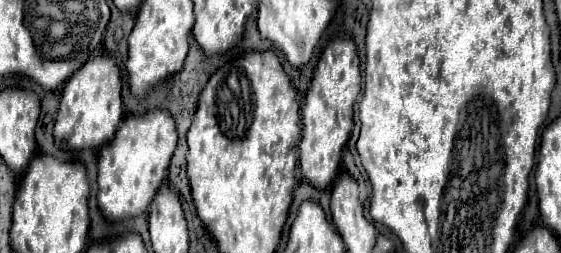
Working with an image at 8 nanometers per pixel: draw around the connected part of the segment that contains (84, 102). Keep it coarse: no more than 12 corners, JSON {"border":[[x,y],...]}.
{"border":[[121,56],[89,58],[65,82],[55,140],[107,144],[123,120]]}

